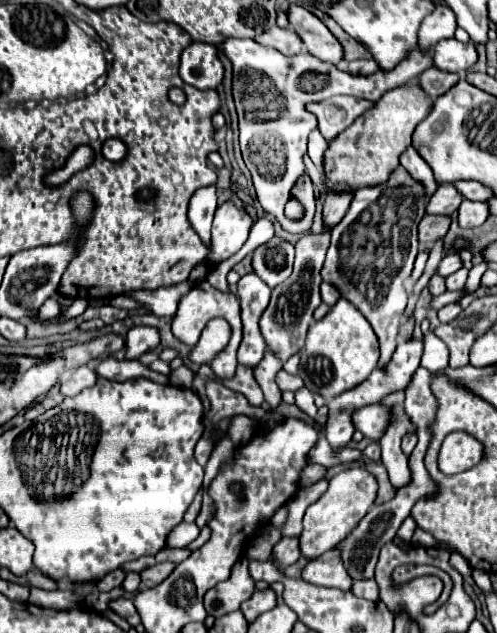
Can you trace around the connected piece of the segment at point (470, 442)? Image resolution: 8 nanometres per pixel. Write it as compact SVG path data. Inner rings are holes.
M451 433L439 451L439 469L443 473L461 473L477 465L481 459L481 443L467 433Z

